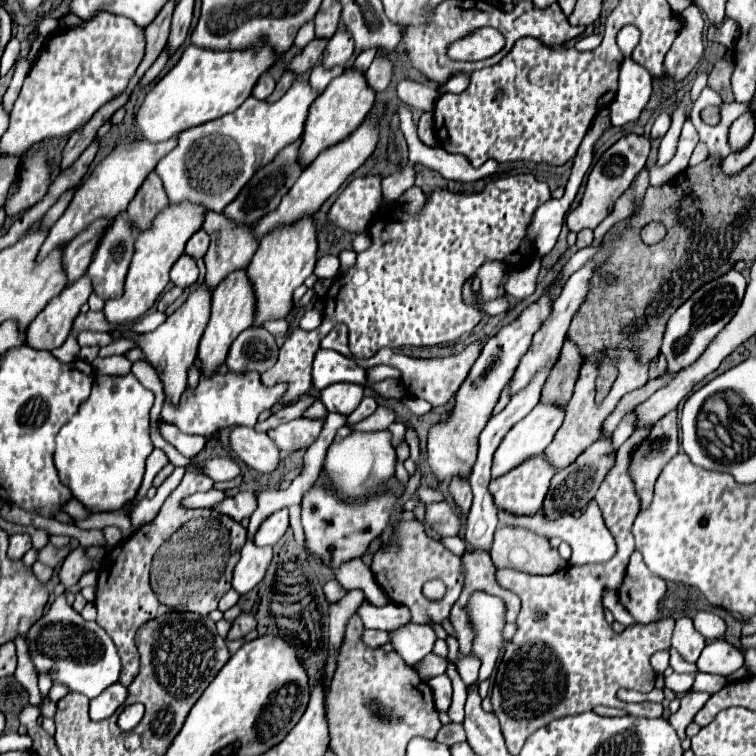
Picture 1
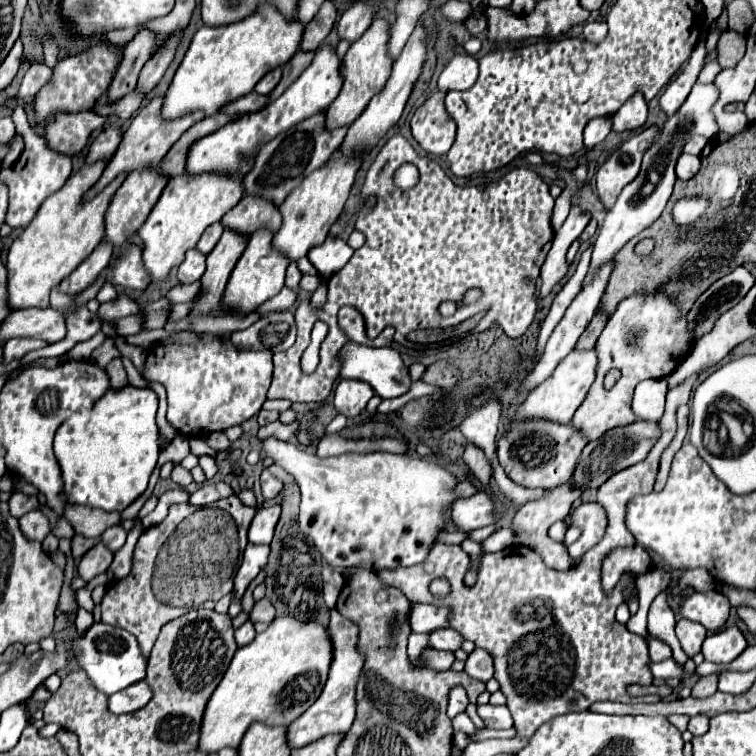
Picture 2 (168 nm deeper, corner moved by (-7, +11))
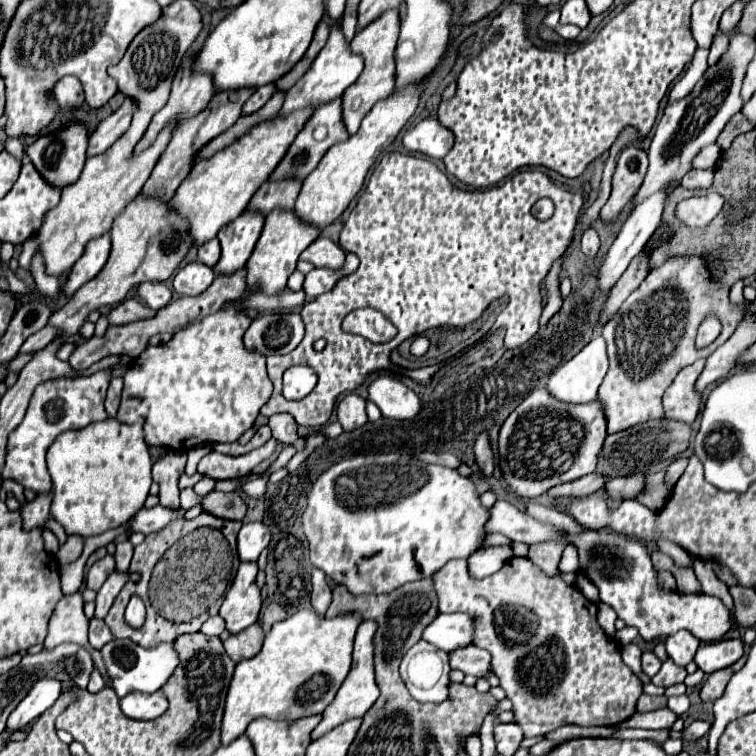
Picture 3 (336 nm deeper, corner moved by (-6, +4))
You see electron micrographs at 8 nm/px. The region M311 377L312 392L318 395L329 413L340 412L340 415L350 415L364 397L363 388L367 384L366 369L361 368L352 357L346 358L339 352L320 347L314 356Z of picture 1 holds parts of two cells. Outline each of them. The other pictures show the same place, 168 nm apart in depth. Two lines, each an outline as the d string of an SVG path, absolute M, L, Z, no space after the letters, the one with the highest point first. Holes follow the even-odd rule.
M323 347L315 353L312 363L312 392L319 394L323 388L338 382L365 385L366 369L361 368L352 357Z
M346 382L330 384L320 391L318 398L329 413L340 412L340 415L350 415L364 397L364 386Z

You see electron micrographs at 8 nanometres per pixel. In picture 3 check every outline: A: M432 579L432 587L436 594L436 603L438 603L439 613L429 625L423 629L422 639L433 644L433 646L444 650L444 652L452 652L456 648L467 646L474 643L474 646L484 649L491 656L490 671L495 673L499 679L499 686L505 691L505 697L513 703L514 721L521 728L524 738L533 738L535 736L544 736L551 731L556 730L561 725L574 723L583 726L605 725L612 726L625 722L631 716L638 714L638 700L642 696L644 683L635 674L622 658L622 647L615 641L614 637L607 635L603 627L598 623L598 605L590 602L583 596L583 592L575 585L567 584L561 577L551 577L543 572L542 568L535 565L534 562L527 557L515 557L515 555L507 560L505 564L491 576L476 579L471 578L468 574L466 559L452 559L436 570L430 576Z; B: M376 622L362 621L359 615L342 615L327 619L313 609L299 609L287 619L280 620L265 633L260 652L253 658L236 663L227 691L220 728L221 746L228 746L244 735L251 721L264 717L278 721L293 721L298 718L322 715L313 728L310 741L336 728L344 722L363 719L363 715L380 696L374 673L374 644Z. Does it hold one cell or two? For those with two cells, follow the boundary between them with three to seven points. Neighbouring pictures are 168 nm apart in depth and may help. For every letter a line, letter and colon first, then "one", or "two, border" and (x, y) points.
A: two, border (439, 613), (459, 611), (466, 613), (471, 618), (472, 642)
B: two, border (361, 620), (355, 628), (351, 663), (348, 672), (322, 714)

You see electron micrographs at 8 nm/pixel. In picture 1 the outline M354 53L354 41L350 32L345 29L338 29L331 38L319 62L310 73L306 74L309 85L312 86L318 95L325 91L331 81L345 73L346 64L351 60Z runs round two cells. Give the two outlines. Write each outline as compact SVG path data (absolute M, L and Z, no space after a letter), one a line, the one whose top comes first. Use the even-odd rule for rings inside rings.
M338 29L331 38L322 55L321 63L325 69L332 69L335 66L346 66L354 53L354 41L350 32L345 29Z
M319 62L313 69L311 69L310 73L306 74L306 78L313 90L320 95L325 91L325 88L329 86L334 78L344 74L347 69L348 68L344 66L335 66L332 69L325 69L325 67L322 66L322 63Z

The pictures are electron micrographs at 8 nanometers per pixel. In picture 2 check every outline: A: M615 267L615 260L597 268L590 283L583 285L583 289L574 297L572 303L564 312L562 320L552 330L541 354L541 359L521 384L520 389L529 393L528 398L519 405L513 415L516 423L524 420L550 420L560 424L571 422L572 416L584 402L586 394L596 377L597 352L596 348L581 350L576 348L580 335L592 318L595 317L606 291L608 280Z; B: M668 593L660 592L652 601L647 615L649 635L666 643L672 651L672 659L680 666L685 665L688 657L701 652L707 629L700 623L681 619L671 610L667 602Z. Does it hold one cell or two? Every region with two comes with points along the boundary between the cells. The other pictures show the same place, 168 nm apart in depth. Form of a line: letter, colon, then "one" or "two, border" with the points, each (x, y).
A: two, border (575, 347), (553, 369), (546, 379), (528, 392)
B: two, border (678, 617), (675, 620), (674, 634), (681, 649), (688, 656)

